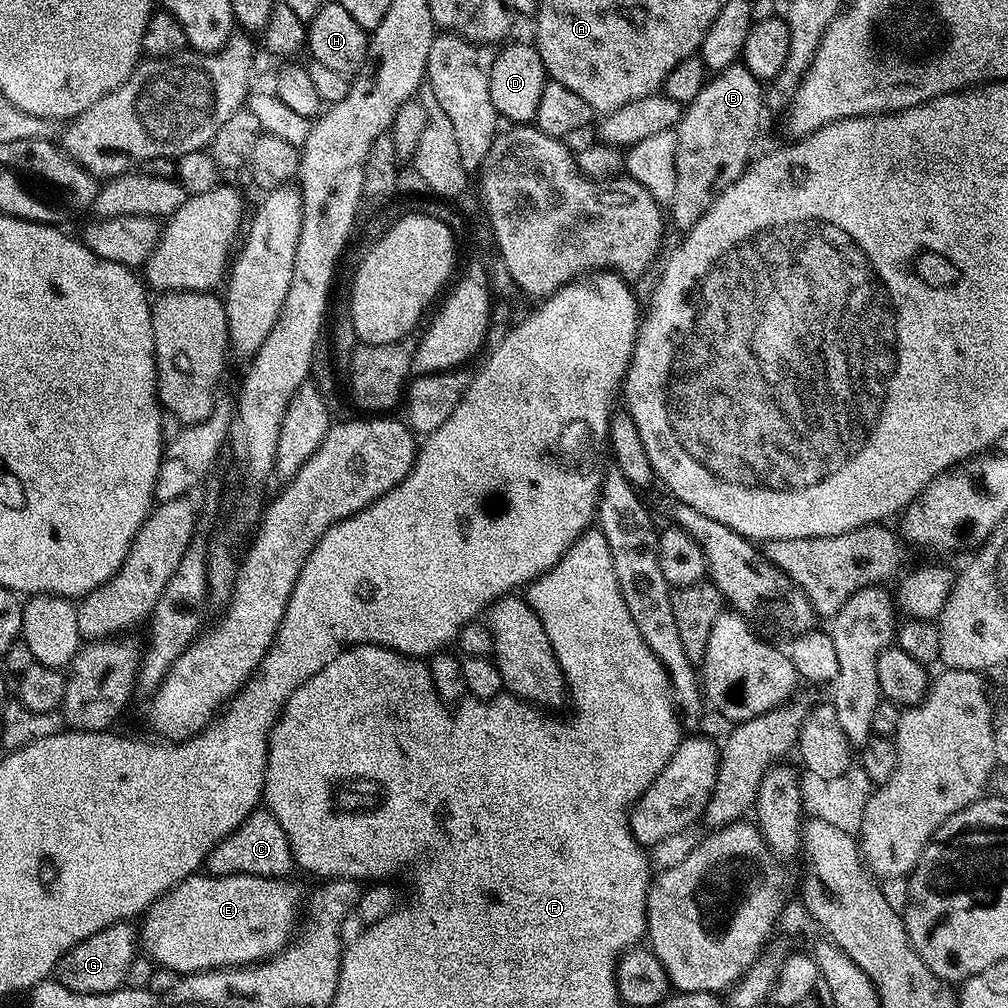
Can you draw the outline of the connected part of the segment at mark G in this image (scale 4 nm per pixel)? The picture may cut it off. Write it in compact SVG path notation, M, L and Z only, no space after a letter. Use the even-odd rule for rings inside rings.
M124 921L91 935L61 956L55 977L71 992L80 995L115 992L128 977L130 964L138 954L138 930L133 923Z

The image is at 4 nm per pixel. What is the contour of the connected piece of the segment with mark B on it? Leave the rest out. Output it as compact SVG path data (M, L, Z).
M737 62L726 70L715 73L705 80L698 98L690 102L683 109L680 123L676 125L676 182L674 184L674 198L670 205L670 220L676 223L680 234L686 234L714 206L714 202L723 194L729 186L744 172L748 171L748 165L753 159L752 143L760 132L760 119L766 113L766 88L762 81L743 62Z

